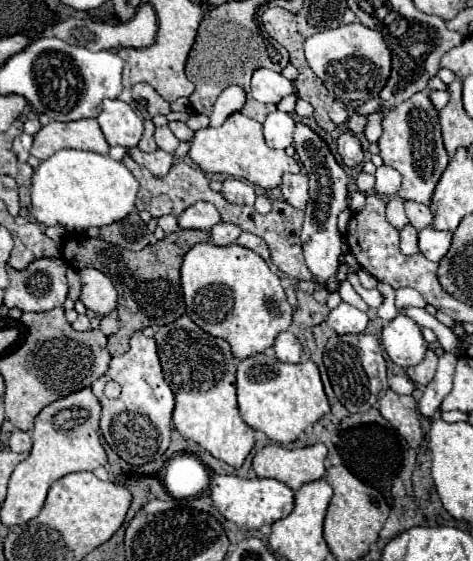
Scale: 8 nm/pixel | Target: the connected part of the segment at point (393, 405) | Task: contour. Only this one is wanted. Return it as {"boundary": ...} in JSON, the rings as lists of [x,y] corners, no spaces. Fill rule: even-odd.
{"boundary":[[[388,389],[378,401],[378,411],[408,441],[410,447],[418,447],[422,443],[418,405],[412,395],[398,395]]]}

